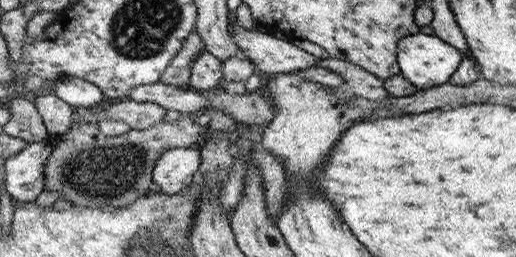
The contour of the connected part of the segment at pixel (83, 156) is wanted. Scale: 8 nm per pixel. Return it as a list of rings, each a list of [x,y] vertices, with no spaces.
[[[181,113],[173,123],[165,120],[145,130],[133,129],[127,136],[110,137],[101,132],[97,134],[97,142],[95,142],[97,119],[88,121],[78,117],[67,134],[59,136],[51,136],[50,134],[47,139],[54,146],[54,151],[46,166],[46,188],[61,192],[64,195],[64,200],[71,200],[72,205],[83,206],[83,208],[95,206],[95,208],[116,210],[116,208],[123,206],[131,206],[138,202],[140,196],[148,194],[156,186],[154,182],[156,166],[166,152],[174,148],[184,149],[196,146],[197,139],[203,129],[195,121],[196,116],[193,113]]]

